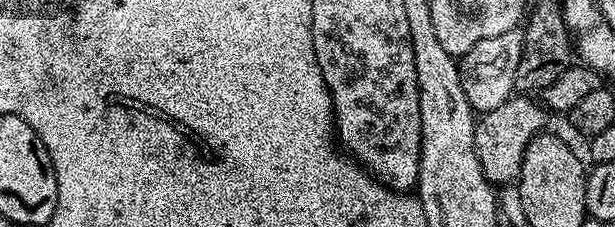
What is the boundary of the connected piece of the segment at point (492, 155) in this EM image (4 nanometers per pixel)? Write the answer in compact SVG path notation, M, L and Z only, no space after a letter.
M514 94L503 102L503 106L495 106L495 110L484 113L475 124L475 150L481 163L483 174L489 183L494 186L509 186L518 179L521 172L521 159L528 143L546 127L547 112L544 107L532 95Z

